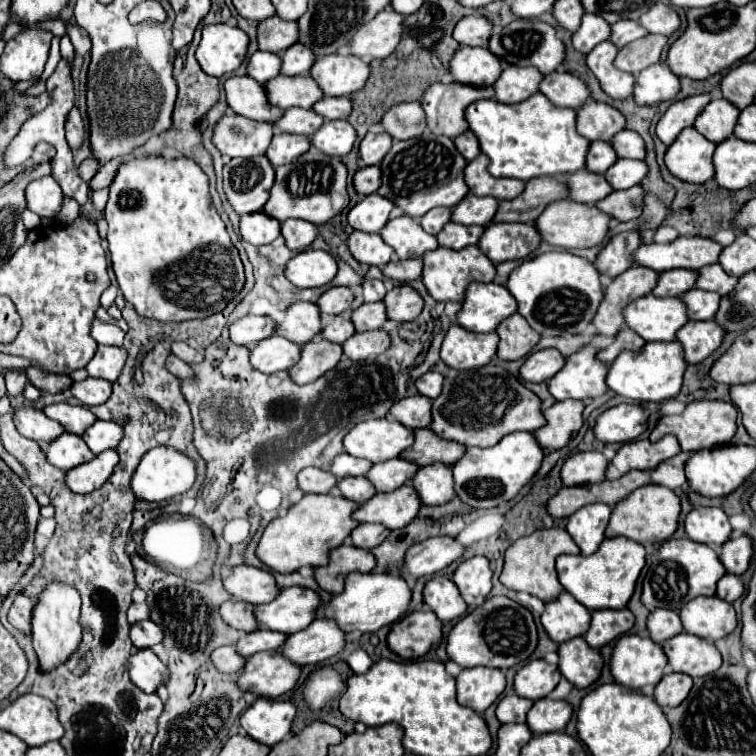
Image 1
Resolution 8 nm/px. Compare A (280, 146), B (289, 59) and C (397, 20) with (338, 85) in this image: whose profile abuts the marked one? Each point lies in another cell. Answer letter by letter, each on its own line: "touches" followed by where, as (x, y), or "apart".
A: apart
B: touches (312, 66)
C: touches (360, 57)

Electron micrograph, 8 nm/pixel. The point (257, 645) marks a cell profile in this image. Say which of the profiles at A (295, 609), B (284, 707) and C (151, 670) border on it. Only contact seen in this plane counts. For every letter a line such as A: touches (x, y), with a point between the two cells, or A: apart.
A: touches (275, 630)
B: apart
C: apart

